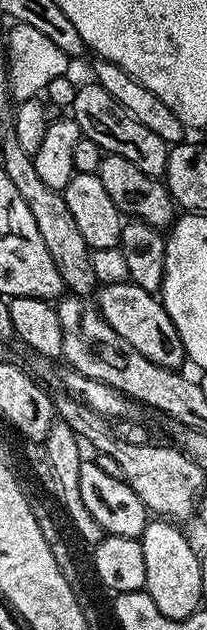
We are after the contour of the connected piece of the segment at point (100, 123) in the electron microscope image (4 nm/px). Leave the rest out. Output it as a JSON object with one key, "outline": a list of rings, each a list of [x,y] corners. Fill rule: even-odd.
{"outline":[[[89,83],[83,86],[81,84],[70,106],[70,115],[78,123],[81,134],[89,137],[94,143],[98,143],[98,147],[104,153],[122,155],[122,159],[134,163],[134,167],[138,167],[142,175],[157,179],[163,178],[170,148],[169,142],[158,139],[154,131],[142,127],[138,119],[128,116],[124,108],[108,92],[102,91],[100,85]]]}

